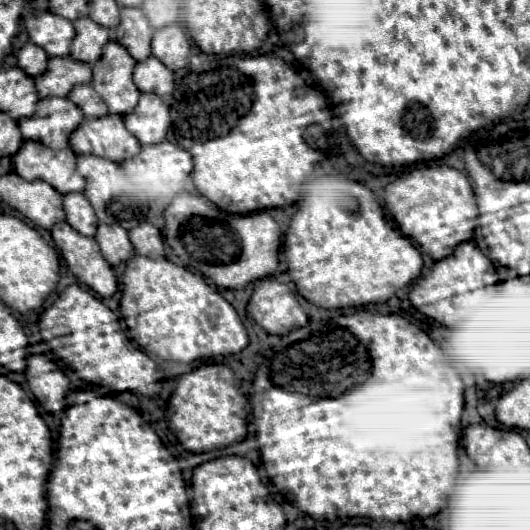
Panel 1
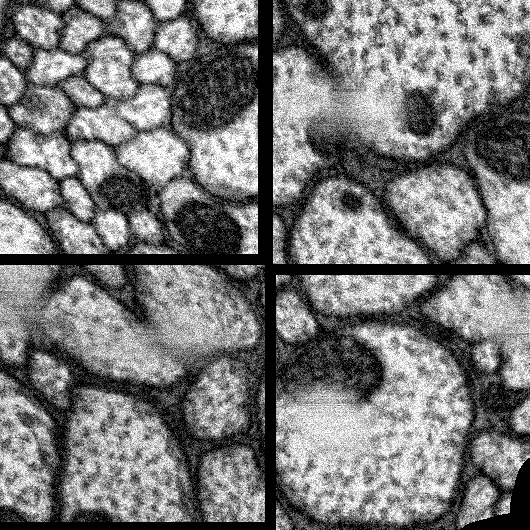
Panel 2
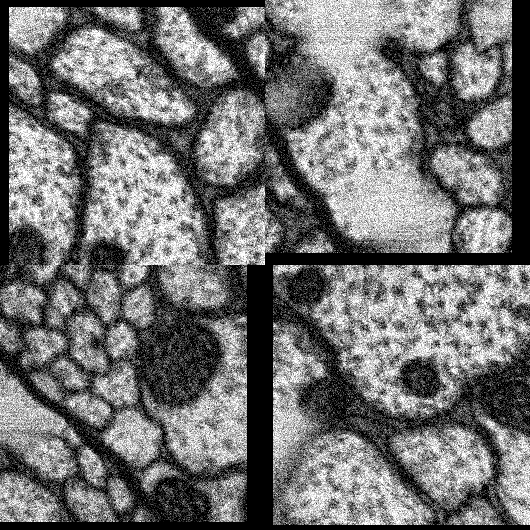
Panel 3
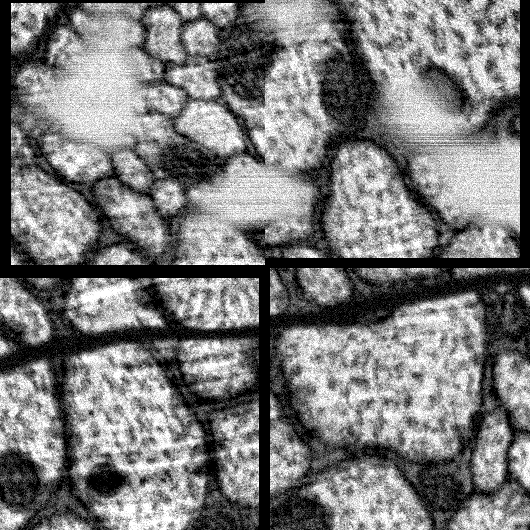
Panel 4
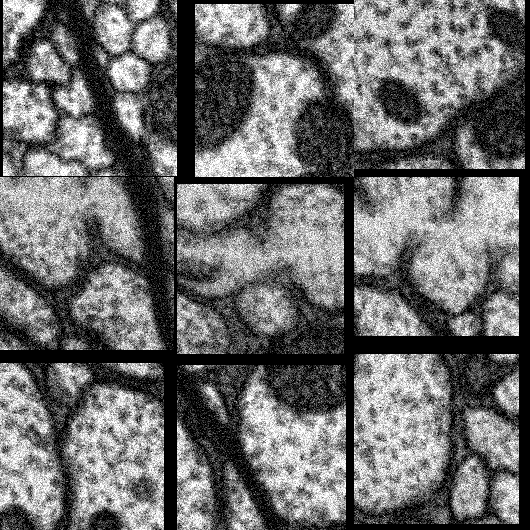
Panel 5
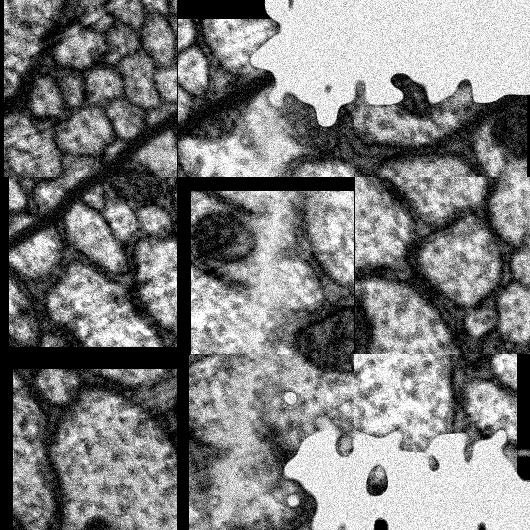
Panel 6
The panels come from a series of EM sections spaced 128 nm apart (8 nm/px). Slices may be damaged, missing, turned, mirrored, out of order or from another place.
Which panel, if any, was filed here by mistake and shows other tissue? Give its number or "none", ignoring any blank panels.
none

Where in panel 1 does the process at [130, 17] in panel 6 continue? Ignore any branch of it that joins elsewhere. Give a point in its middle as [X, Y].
[103, 9]

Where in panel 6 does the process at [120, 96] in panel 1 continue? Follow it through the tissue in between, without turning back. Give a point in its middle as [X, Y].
[139, 71]

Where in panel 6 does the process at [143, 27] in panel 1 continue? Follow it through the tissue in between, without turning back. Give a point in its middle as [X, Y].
[156, 38]

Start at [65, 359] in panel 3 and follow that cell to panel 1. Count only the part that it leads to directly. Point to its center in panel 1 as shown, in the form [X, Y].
[84, 96]

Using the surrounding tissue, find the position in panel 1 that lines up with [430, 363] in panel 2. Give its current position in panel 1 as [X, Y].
[417, 349]

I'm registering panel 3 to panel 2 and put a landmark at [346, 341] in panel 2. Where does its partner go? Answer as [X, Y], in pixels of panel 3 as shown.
[297, 63]

